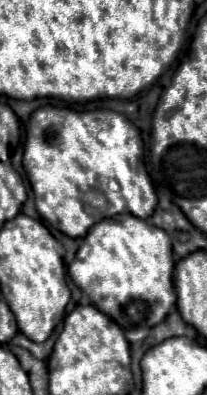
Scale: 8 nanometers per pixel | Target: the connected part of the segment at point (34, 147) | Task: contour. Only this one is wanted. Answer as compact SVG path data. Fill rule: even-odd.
M40 107L30 115L22 165L34 193L34 203L42 219L66 233L68 237L84 237L100 219L116 213L132 213L148 219L156 208L158 197L143 164L143 146L139 130L124 115L110 109L79 112L70 108ZM110 181L118 183L118 191L110 191Z

